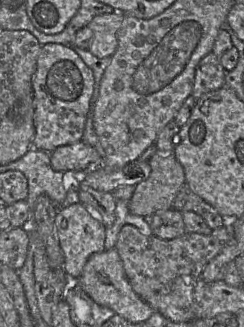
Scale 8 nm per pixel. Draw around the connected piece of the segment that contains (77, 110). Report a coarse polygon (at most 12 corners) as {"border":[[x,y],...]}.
{"border":[[72,45],[42,46],[33,148],[82,141],[94,85]]}

